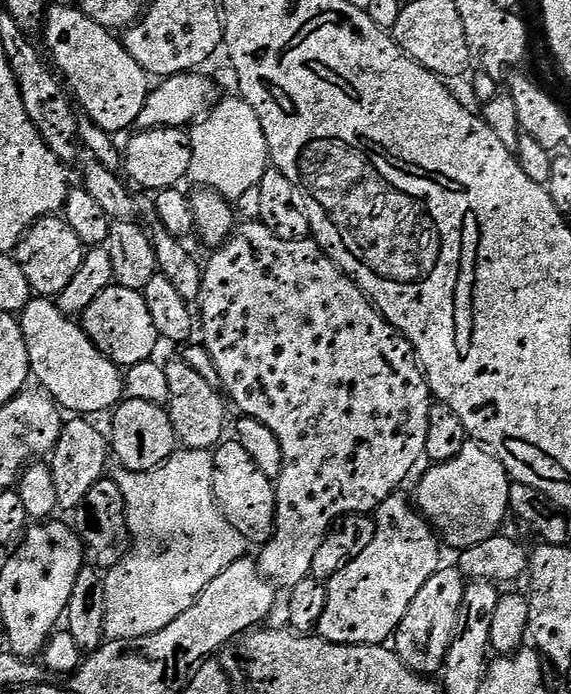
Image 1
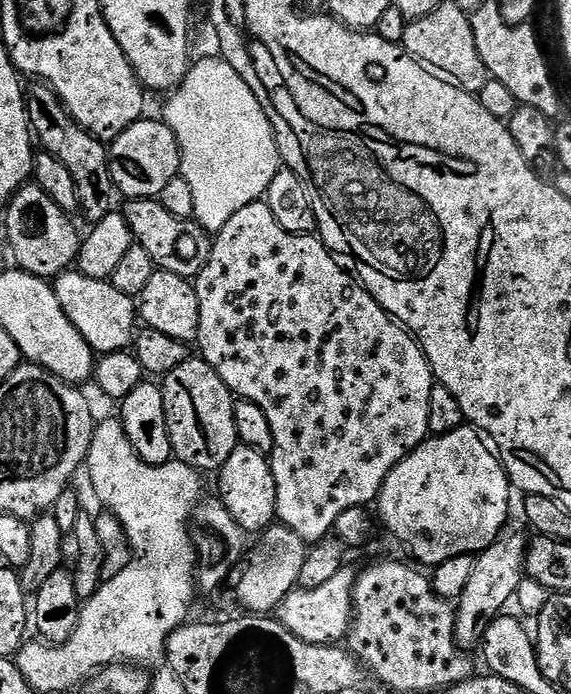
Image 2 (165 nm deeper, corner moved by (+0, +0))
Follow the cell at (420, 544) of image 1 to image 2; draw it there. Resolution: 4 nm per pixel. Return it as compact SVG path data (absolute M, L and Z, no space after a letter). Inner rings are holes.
M345 566L338 570L330 582L325 582L316 589L297 587L296 591L291 592L280 604L278 609L280 624L286 626L290 634L302 638L302 642L335 645L343 641L354 619L352 592L356 588L357 575L357 569Z

